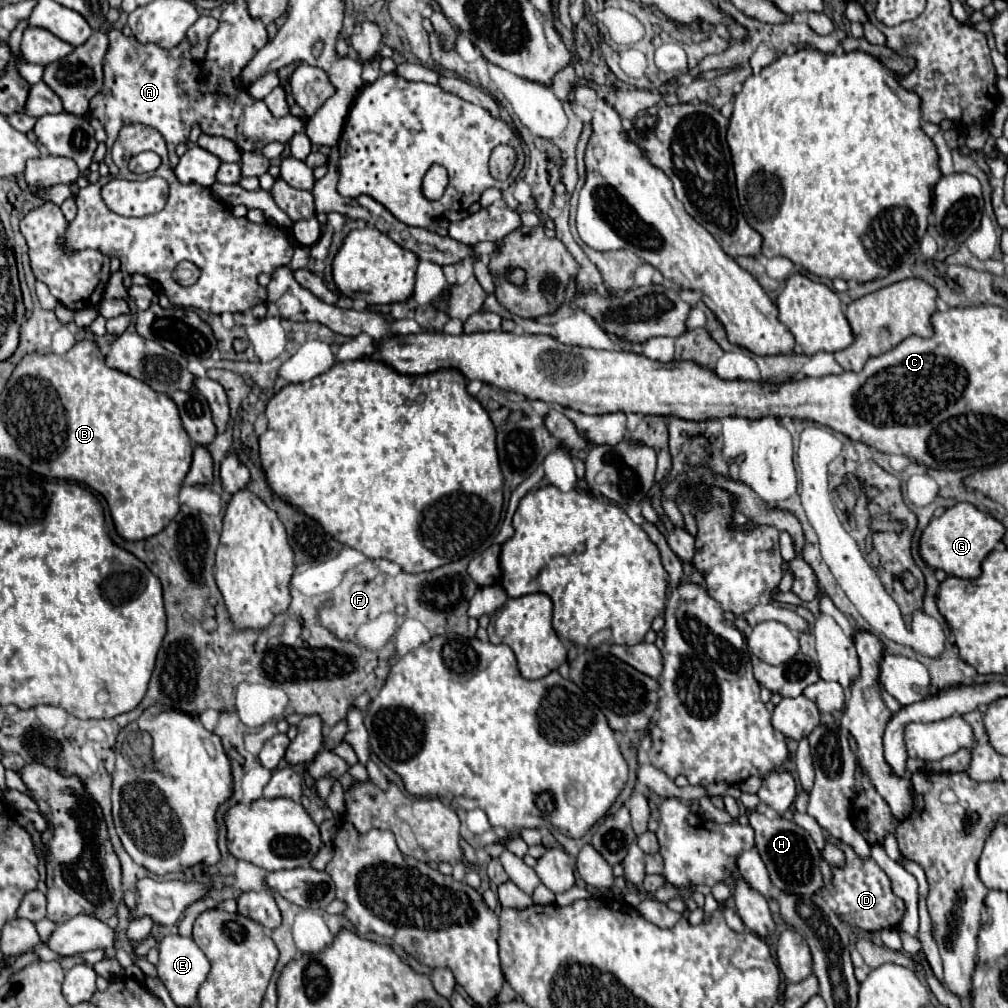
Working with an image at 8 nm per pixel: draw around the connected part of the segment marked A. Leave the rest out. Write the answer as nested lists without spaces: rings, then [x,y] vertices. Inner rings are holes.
[[[231,3],[223,7],[221,25],[209,37],[201,63],[191,59],[187,39],[173,49],[163,49],[155,43],[139,43],[133,35],[125,37],[119,29],[109,29],[107,37],[109,51],[103,59],[103,89],[89,101],[89,111],[103,121],[107,131],[105,163],[113,177],[119,169],[111,161],[111,147],[125,121],[127,125],[141,123],[155,127],[167,143],[171,167],[179,161],[175,147],[187,143],[193,125],[199,125],[205,135],[231,139],[241,151],[261,151],[271,141],[287,143],[303,129],[303,123],[293,115],[281,119],[273,117],[263,101],[249,95],[249,87],[243,83],[239,85],[241,71],[249,59],[253,59],[253,55],[269,41],[265,25],[259,19],[253,19],[245,5]]]

